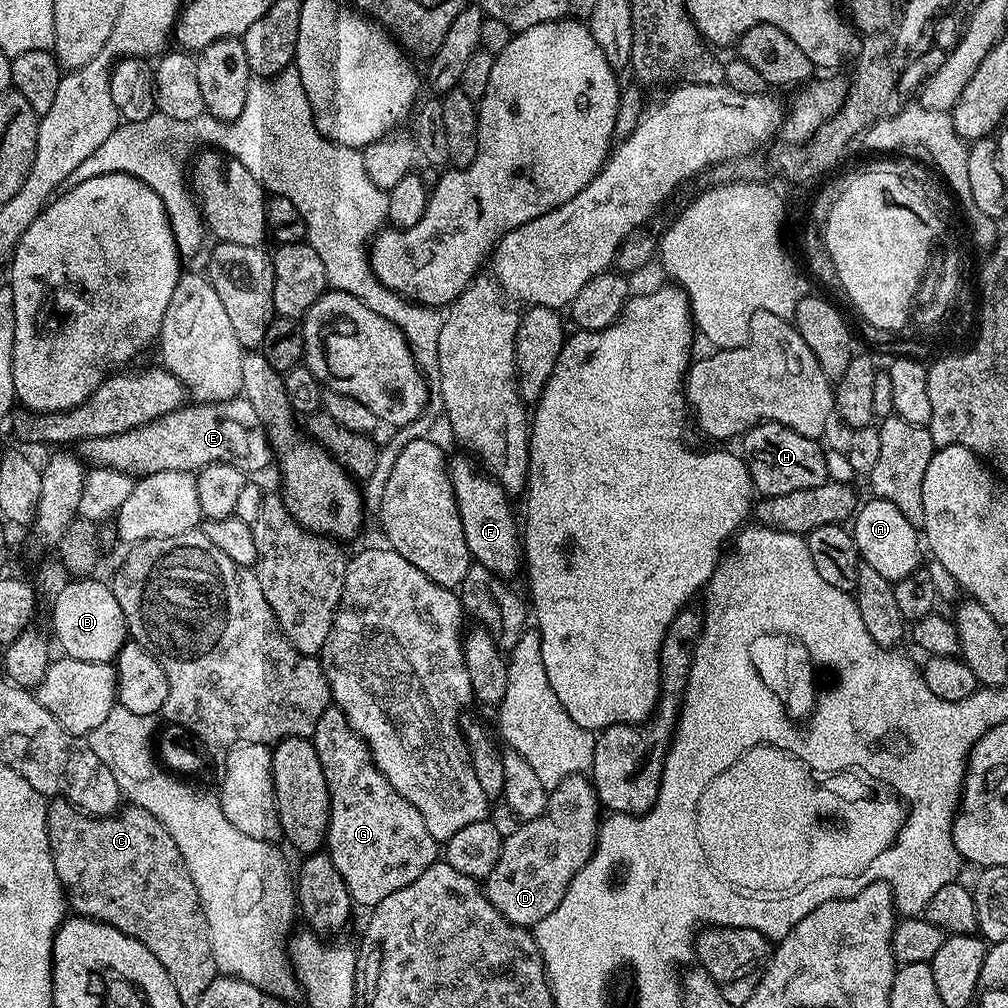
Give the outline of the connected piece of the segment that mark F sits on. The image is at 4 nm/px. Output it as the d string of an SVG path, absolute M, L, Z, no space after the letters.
M457 471L452 482L468 555L479 567L490 570L495 576L509 578L522 568L522 536L518 531L518 520L508 509L509 497L504 489L495 480L477 472Z

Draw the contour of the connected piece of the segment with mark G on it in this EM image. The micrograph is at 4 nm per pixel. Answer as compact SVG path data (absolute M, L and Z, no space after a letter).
M329 706L318 718L318 726L314 726L314 734L310 738L314 750L318 754L318 762L322 762L322 774L328 787L328 838L327 855L332 857L338 874L342 874L342 882L346 882L346 890L352 895L353 905L360 904L365 910L375 908L382 898L390 898L394 890L402 890L402 886L410 886L418 874L422 874L430 865L437 863L438 842L426 830L426 822L422 822L422 814L386 782L386 778L376 769L372 755L364 740L350 726L346 714L335 706Z

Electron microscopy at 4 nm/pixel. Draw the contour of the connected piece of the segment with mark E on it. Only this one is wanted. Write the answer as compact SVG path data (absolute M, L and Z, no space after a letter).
M237 398L218 404L194 402L189 406L176 408L154 422L146 422L122 434L79 441L79 459L92 468L109 468L131 478L162 474L166 470L196 474L211 464L229 464L245 474L252 474L273 463L268 431L248 400Z

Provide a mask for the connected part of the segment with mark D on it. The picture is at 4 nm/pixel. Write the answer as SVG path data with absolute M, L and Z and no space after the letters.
M587 775L568 776L557 788L551 789L548 807L534 820L525 820L512 833L503 837L500 846L500 857L494 870L486 878L488 900L495 908L515 924L534 926L562 902L574 874L586 866L592 853L597 849L597 837L602 823L602 805L597 799L596 790Z

